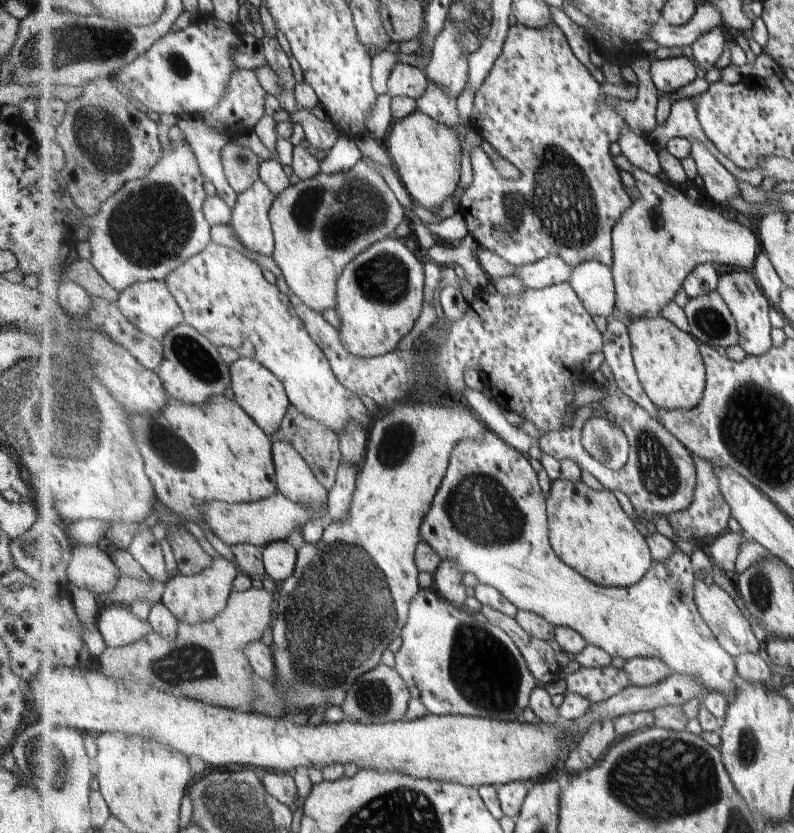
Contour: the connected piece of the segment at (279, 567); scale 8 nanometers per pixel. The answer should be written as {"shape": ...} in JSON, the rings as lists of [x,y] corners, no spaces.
{"shape":[[[295,540],[273,541],[264,549],[264,565],[268,576],[277,584],[284,583],[296,569],[298,544]]]}

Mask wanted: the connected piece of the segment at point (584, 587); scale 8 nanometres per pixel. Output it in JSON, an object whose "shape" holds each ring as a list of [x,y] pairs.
{"shape":[[[464,388],[464,396],[469,402],[469,406],[473,412],[481,418],[481,421],[487,428],[483,440],[465,439],[457,444],[456,449],[453,449],[450,463],[445,473],[445,478],[442,480],[441,486],[437,491],[436,498],[433,501],[432,508],[424,518],[424,523],[420,526],[421,538],[428,542],[443,559],[451,559],[457,561],[464,572],[472,572],[477,576],[481,583],[491,584],[496,586],[511,602],[514,602],[520,609],[530,610],[544,616],[551,624],[557,627],[568,626],[573,627],[573,630],[580,632],[587,640],[589,645],[595,645],[606,650],[612,657],[620,656],[625,661],[639,658],[639,657],[659,657],[665,661],[665,664],[670,666],[673,672],[685,673],[688,675],[700,678],[707,686],[708,692],[719,691],[726,694],[729,701],[735,698],[738,693],[738,688],[742,687],[747,682],[742,676],[738,675],[736,661],[734,658],[721,646],[720,641],[717,640],[712,628],[709,628],[704,617],[701,616],[699,608],[696,603],[696,579],[691,558],[680,550],[678,547],[676,551],[663,562],[655,561],[652,567],[647,571],[647,574],[639,582],[632,584],[630,587],[609,587],[601,584],[595,584],[592,580],[585,578],[576,569],[571,568],[557,556],[555,549],[550,541],[550,524],[548,519],[548,497],[542,486],[540,485],[540,478],[535,468],[531,466],[528,460],[527,453],[529,448],[536,443],[536,441],[525,431],[519,427],[511,426],[509,420],[503,416],[501,406],[495,401],[491,400],[483,391],[475,391],[471,388]]]}

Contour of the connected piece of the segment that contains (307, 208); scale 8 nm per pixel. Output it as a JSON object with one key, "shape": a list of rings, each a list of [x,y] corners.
{"shape":[[[361,157],[350,169],[345,169],[344,171],[339,171],[336,173],[320,172],[315,178],[310,178],[309,180],[300,180],[298,183],[289,186],[288,189],[285,189],[275,200],[270,212],[272,219],[272,227],[274,230],[274,237],[276,240],[276,249],[274,250],[274,259],[277,261],[277,264],[281,267],[282,273],[286,284],[290,292],[295,293],[309,308],[312,308],[314,311],[323,314],[329,309],[335,309],[338,303],[337,293],[338,293],[338,280],[340,279],[341,273],[345,270],[345,267],[359,254],[364,250],[367,250],[370,246],[373,246],[376,242],[382,241],[387,237],[394,236],[397,226],[403,222],[403,219],[406,218],[405,210],[403,206],[399,204],[395,192],[387,186],[383,174],[373,168],[365,157]]]}

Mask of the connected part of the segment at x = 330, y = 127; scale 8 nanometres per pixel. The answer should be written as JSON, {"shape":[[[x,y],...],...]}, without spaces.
{"shape":[[[299,109],[294,114],[297,122],[304,129],[306,140],[316,149],[329,150],[335,148],[341,135],[329,118],[321,120],[306,109]]]}

